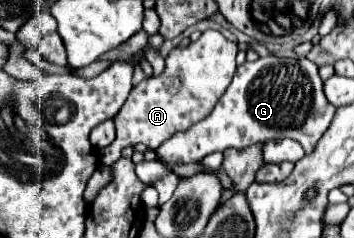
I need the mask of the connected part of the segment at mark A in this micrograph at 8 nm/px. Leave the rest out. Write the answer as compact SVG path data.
M217 29L203 31L201 37L187 47L175 47L165 59L165 71L133 87L127 103L113 117L117 137L109 147L99 151L101 163L113 165L121 157L121 149L135 143L157 149L173 133L187 131L193 123L205 119L235 75L237 51L237 43L225 39Z

